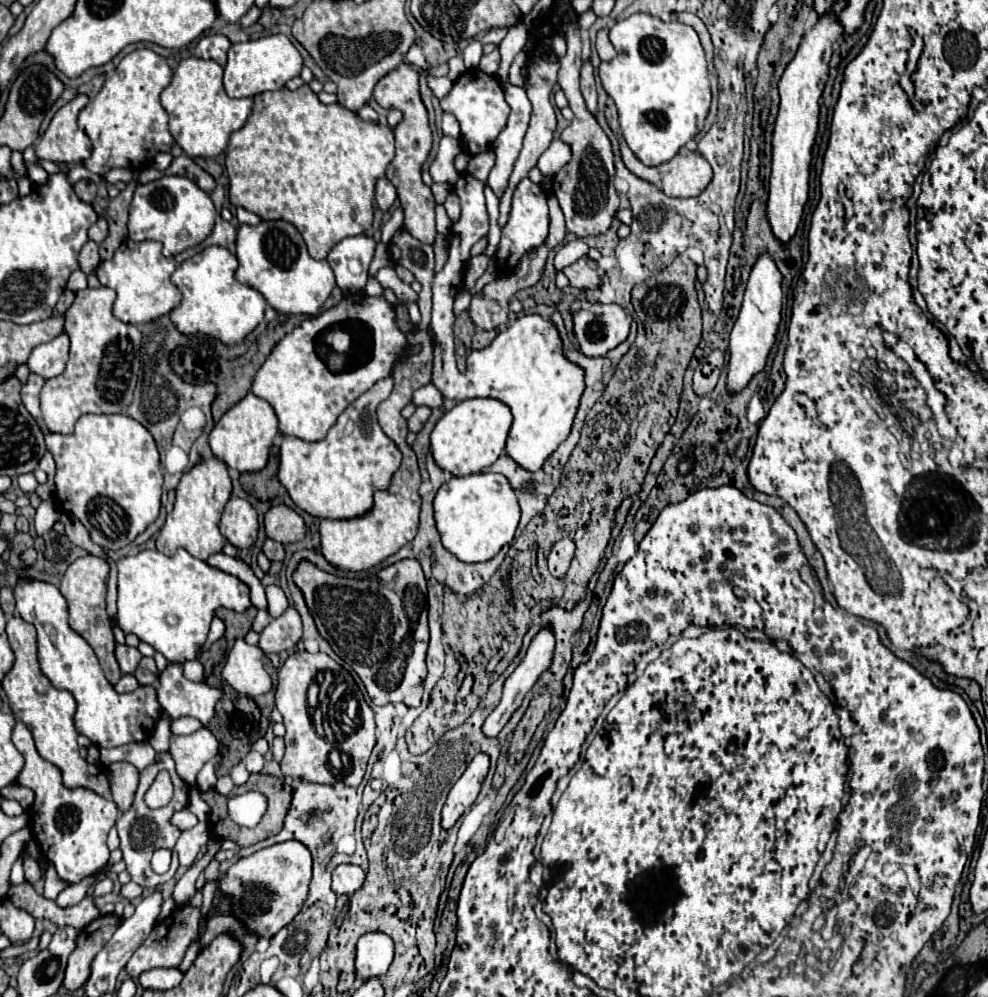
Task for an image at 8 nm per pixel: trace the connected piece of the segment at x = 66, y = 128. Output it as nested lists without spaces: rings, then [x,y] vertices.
[[[79,94],[75,100],[57,110],[47,132],[35,144],[35,154],[39,160],[71,164],[85,162],[91,156],[91,140],[77,126],[77,114],[85,108],[87,102],[89,98]]]

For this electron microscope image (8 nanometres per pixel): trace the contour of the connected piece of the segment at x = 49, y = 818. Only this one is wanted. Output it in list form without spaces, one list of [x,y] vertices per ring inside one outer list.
[[[17,722],[13,730],[13,744],[23,754],[25,766],[17,776],[17,784],[35,792],[33,802],[33,834],[41,842],[41,854],[55,864],[59,876],[71,884],[81,882],[89,874],[97,872],[109,862],[107,832],[117,820],[117,806],[109,798],[97,796],[91,790],[69,790],[61,782],[61,772],[51,762],[43,760],[35,750],[33,736],[23,722]]]

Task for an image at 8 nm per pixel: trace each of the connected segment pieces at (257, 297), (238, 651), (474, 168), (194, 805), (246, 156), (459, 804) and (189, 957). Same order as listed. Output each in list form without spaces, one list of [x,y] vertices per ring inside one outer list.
[[[209,246],[193,258],[185,260],[171,276],[173,284],[181,290],[181,304],[169,314],[171,322],[183,336],[205,334],[221,340],[227,346],[237,346],[249,332],[263,320],[267,308],[265,298],[249,286],[235,280],[237,258],[223,246]]]
[[[237,640],[225,658],[223,680],[245,696],[261,696],[271,690],[271,676],[263,668],[263,650]]]
[[[491,149],[487,154],[473,156],[471,162],[469,162],[467,172],[473,174],[475,178],[479,178],[479,180],[485,182],[485,178],[487,178],[487,174],[491,172],[491,166],[493,166],[493,164],[495,164],[495,154],[493,154],[493,150]]]
[[[191,787],[189,790],[189,803],[187,808],[197,816],[200,822],[207,824],[209,806],[200,798],[199,791],[196,787]]]
[[[305,84],[291,92],[263,92],[253,98],[253,112],[245,126],[231,134],[225,168],[231,182],[231,204],[261,216],[263,220],[283,218],[303,234],[309,254],[315,260],[327,258],[329,250],[347,236],[359,236],[373,224],[375,182],[385,176],[395,156],[393,132],[379,122],[361,120],[341,104],[321,104],[317,94]]]
[[[481,752],[471,760],[471,764],[463,772],[463,776],[455,782],[455,786],[451,788],[447,802],[443,806],[441,826],[445,830],[451,828],[457,822],[457,818],[475,802],[475,798],[481,790],[481,784],[487,776],[487,770],[489,770],[489,756]]]
[[[193,942],[191,946],[189,946],[189,950],[187,950],[187,954],[185,954],[185,958],[181,960],[181,964],[179,964],[179,970],[185,974],[185,970],[193,964],[193,960],[197,958],[197,952],[199,952],[199,942]]]

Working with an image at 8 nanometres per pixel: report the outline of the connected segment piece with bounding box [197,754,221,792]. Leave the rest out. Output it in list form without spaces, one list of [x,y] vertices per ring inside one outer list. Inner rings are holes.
[[[221,754],[213,756],[211,762],[207,762],[207,764],[199,770],[199,774],[197,774],[197,788],[199,788],[199,790],[205,792],[205,790],[211,790],[211,788],[215,786],[215,782],[217,782],[215,766],[219,764],[219,760],[221,760]]]

